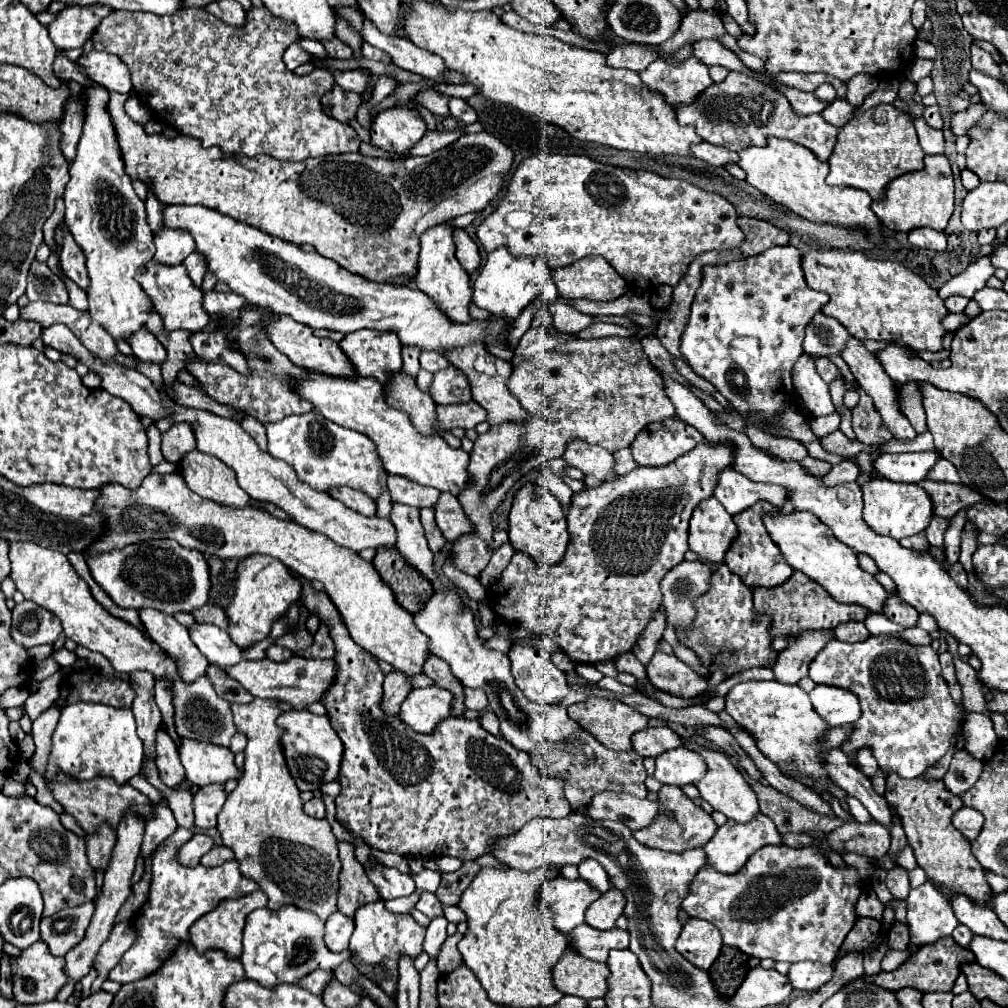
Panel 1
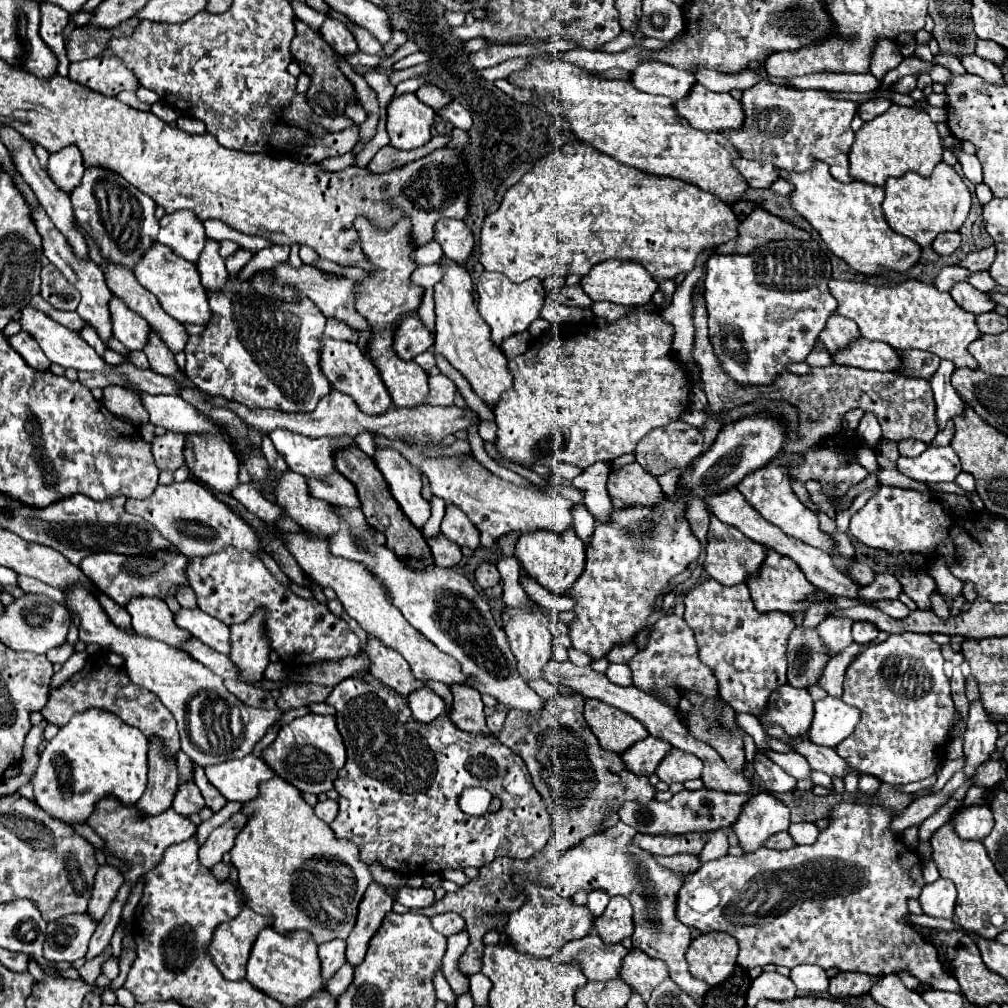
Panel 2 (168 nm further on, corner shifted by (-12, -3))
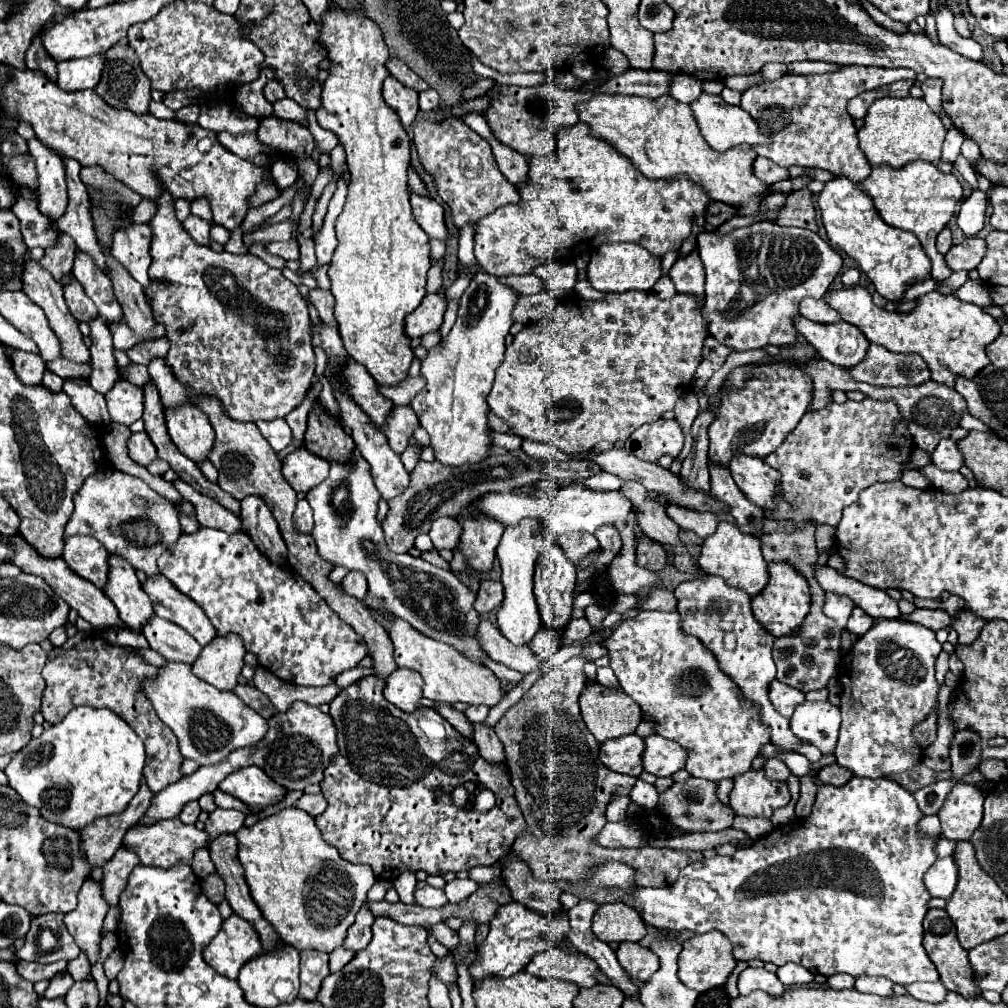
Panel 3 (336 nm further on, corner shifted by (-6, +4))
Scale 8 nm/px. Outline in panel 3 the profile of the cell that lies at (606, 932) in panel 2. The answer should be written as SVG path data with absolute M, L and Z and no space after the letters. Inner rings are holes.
M622 902L602 904L592 922L592 932L602 942L638 942L644 938L646 928L640 914Z

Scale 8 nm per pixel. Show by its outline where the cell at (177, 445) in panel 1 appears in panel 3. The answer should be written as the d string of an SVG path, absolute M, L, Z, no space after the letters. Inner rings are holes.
M146 432L132 434L132 438L128 440L128 450L130 450L130 458L142 466L148 466L150 462L154 462L158 458L154 444L152 444L150 436L146 436Z

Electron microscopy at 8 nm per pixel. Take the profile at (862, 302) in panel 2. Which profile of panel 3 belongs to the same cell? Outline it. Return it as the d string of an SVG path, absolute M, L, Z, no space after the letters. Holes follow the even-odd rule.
M864 286L830 290L824 300L840 312L842 320L858 326L872 344L880 344L890 352L920 354L932 372L932 380L948 384L950 388L954 386L956 376L970 378L990 362L984 346L1000 334L996 320L982 312L980 306L962 302L956 296L942 296L938 290L916 298L916 306L910 312L888 312L886 308L878 308Z

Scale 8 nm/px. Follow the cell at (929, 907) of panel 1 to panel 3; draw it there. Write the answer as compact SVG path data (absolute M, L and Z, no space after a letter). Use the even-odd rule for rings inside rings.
M952 856L936 860L930 866L930 870L924 874L924 886L930 892L930 896L934 898L948 900L948 896L956 888L956 882L958 882L958 868Z

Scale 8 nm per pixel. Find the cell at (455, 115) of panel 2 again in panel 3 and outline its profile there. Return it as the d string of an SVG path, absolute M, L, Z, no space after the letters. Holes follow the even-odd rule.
M424 90L420 92L420 110L436 110L440 108L440 96L436 90Z

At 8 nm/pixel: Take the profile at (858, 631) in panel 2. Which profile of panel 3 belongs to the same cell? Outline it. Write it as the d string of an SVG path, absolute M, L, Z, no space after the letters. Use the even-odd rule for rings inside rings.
M854 608L850 618L848 618L848 632L856 634L856 636L864 636L874 624L874 618L870 618L862 608Z

